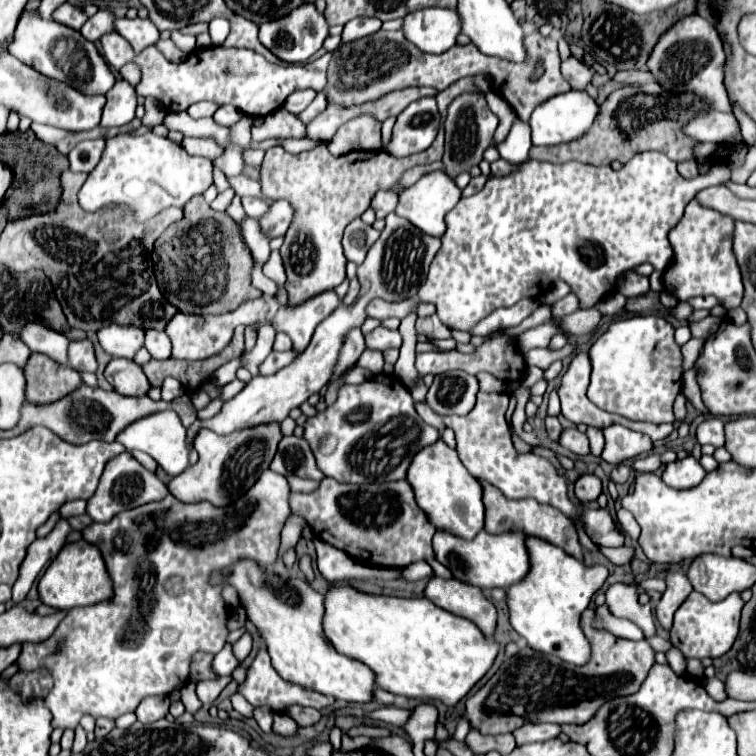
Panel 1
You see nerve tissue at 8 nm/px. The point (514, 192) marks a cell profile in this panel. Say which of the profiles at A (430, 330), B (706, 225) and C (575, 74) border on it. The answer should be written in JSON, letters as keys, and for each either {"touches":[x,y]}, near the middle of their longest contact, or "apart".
{"A":{"touches":[442,320]},"B":{"touches":[671,229]},"C":"apart"}

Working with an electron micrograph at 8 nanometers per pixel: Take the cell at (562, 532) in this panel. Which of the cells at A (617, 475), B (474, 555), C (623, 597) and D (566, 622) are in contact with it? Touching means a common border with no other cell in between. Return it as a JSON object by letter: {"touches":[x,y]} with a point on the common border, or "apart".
{"A":"apart","B":{"touches":[505,531]},"C":"apart","D":{"touches":[557,547]}}

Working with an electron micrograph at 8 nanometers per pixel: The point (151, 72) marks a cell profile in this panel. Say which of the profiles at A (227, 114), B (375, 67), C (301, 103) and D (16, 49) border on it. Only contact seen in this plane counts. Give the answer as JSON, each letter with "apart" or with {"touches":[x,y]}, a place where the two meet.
{"A":{"touches":[234,107]},"B":{"touches":[326,72]},"C":{"touches":[295,91]},"D":{"touches":[105,60]}}

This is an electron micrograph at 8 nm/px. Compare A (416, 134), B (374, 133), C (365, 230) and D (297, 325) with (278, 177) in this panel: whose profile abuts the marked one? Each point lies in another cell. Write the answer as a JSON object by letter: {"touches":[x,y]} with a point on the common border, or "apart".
{"A":{"touches":[429,145]},"B":{"touches":[350,151]},"C":{"touches":[343,235]},"D":{"touches":[310,297]}}

